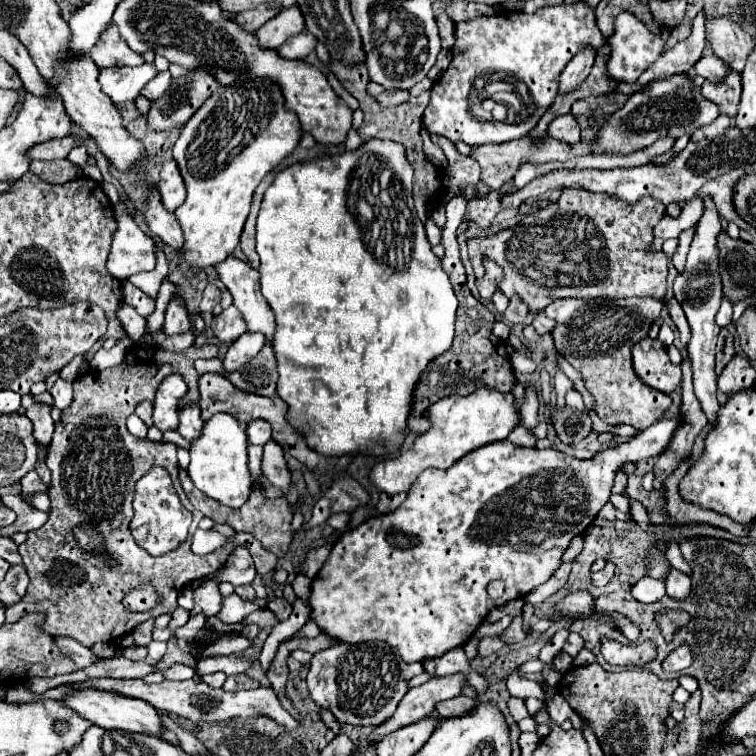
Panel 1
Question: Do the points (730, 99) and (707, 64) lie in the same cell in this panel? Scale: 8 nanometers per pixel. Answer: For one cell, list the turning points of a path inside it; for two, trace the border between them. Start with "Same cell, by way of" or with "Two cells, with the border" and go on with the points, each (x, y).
Two cells, with the border (706, 80), (710, 80), (713, 82), (723, 81), (725, 74), (727, 74), (729, 68)

